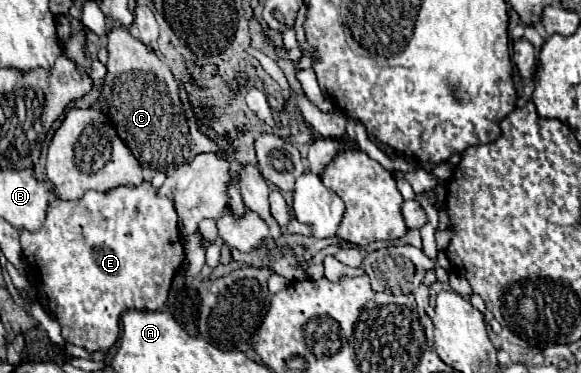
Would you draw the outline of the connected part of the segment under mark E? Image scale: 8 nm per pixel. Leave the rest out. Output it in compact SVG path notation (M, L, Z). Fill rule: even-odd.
M148 182L136 188L120 186L104 194L88 190L74 202L54 200L38 232L20 230L20 246L28 262L28 280L38 294L38 302L62 326L64 342L90 352L110 350L116 344L120 338L122 312L160 310L168 298L174 274L184 262L184 244L174 204L170 198L158 198L156 188Z

